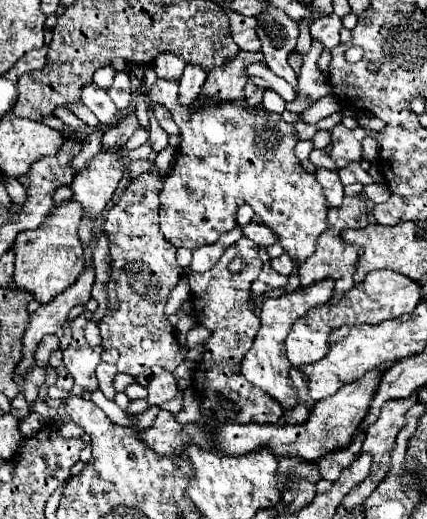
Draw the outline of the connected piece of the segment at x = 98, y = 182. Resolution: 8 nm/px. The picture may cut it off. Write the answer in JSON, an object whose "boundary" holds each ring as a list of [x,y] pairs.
{"boundary":[[[104,148],[84,166],[72,182],[72,198],[82,204],[84,216],[98,216],[108,206],[126,170],[128,166],[124,158],[118,158],[116,152],[108,152]]]}

